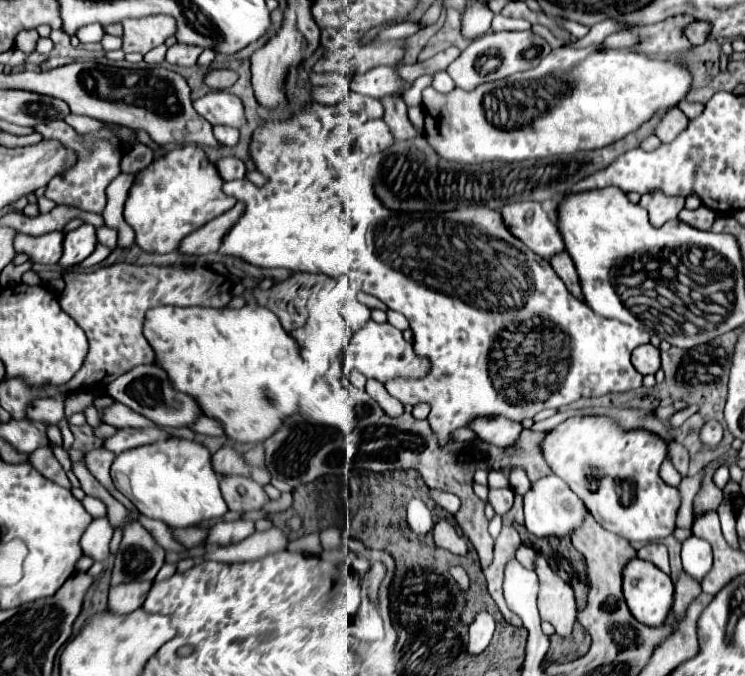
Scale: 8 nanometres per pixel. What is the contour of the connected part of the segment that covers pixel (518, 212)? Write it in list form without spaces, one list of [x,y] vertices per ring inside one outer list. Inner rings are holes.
[[[539,202],[507,204],[501,208],[505,226],[537,256],[549,260],[553,254],[565,250],[561,234],[549,214],[543,212]]]

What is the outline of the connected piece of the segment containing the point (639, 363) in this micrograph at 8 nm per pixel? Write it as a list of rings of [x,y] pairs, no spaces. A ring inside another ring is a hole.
[[[641,344],[633,350],[631,354],[631,364],[635,366],[637,372],[645,374],[655,374],[661,366],[661,358],[659,358],[659,348],[655,348],[653,344]]]

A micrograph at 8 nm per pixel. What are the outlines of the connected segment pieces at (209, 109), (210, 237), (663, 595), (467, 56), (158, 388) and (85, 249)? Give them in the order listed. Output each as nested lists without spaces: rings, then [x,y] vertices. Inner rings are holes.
[[[215,90],[199,98],[195,102],[195,110],[211,124],[227,124],[239,128],[245,122],[241,100],[225,90]]]
[[[235,204],[233,210],[225,212],[223,216],[211,220],[209,224],[201,226],[199,230],[191,232],[187,238],[181,240],[179,252],[183,252],[183,254],[217,252],[217,248],[221,246],[221,236],[225,236],[225,232],[229,232],[229,226],[237,224],[237,216],[241,216],[241,212],[245,212],[245,204]]]
[[[633,558],[623,572],[623,596],[637,622],[661,626],[673,604],[673,580],[655,564]]]
[[[525,30],[525,32],[493,32],[493,34],[483,34],[479,38],[475,38],[463,52],[461,56],[449,64],[447,74],[453,78],[453,82],[457,84],[457,88],[463,90],[473,90],[483,82],[491,82],[491,80],[501,80],[507,78],[515,72],[521,70],[529,70],[533,66],[539,64],[539,60],[543,56],[547,56],[551,52],[551,46],[547,44],[545,38],[541,38],[539,34],[535,34],[533,30]]]
[[[143,364],[143,366],[131,368],[129,372],[125,372],[125,376],[119,376],[117,380],[113,380],[113,384],[107,386],[107,394],[115,402],[121,402],[127,408],[131,408],[133,412],[153,420],[153,424],[157,424],[159,428],[191,426],[199,418],[199,414],[201,414],[197,402],[191,396],[173,390],[165,370],[161,370],[155,364]]]
[[[81,224],[79,228],[65,234],[63,240],[63,256],[59,260],[61,268],[73,268],[81,264],[87,256],[93,254],[93,248],[97,246],[95,228],[91,224]]]

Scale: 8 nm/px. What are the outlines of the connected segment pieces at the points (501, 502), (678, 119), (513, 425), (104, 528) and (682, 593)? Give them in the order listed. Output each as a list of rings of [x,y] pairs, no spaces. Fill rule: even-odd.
[[[489,488],[489,504],[493,506],[495,514],[505,514],[513,506],[513,490],[511,488]]]
[[[671,108],[667,114],[661,116],[657,128],[653,130],[653,134],[661,140],[661,142],[671,142],[679,132],[683,132],[687,128],[687,116],[679,110],[679,108]]]
[[[485,416],[481,420],[473,420],[473,424],[467,424],[467,428],[471,428],[483,442],[489,442],[499,448],[511,446],[523,430],[519,422],[507,420],[503,416]]]
[[[97,518],[93,520],[83,538],[81,538],[81,548],[85,556],[91,556],[93,560],[105,560],[109,556],[109,542],[113,536],[113,528],[107,518]]]
[[[681,572],[679,580],[675,580],[675,612],[677,618],[685,612],[685,608],[689,606],[689,602],[693,598],[697,598],[701,594],[701,584],[697,582],[697,578],[689,576],[687,572]]]

